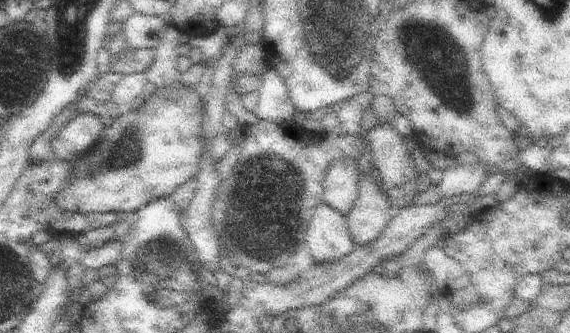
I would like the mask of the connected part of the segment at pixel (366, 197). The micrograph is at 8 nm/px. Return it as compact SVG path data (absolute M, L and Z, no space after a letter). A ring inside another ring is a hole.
M361 173L359 197L347 215L347 227L357 247L375 243L393 219L389 197L377 185L373 173Z

